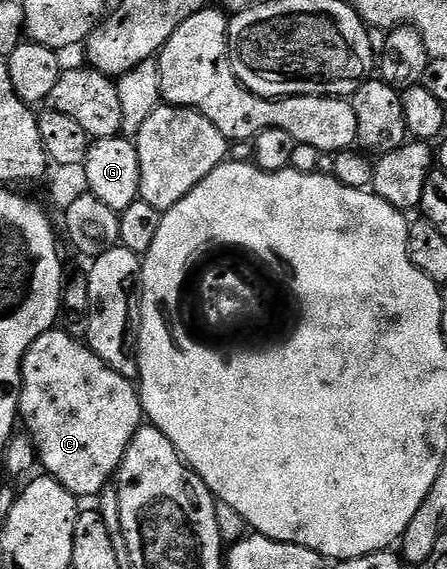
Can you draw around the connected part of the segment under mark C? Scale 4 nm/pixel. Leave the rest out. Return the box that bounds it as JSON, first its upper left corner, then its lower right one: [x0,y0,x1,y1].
[19,328,145,499]

